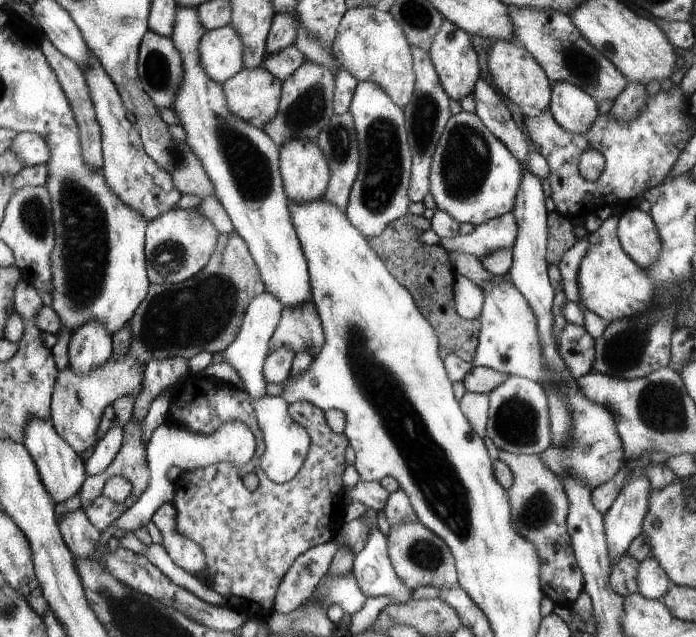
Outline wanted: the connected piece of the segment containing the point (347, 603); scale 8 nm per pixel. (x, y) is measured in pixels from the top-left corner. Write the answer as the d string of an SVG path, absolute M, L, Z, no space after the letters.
M355 570L341 574L325 572L313 586L311 594L297 606L297 610L303 610L303 606L313 604L321 608L331 608L339 606L339 610L345 614L345 618L351 618L365 606L367 598L361 594L357 580L355 580Z

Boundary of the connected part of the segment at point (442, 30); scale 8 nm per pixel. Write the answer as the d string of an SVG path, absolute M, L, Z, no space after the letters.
M443 20L441 26L433 32L431 36L431 48L427 52L429 62L441 82L443 92L447 94L449 100L461 100L463 96L467 96L477 80L479 80L479 64L477 64L477 54L473 52L473 46L469 42L469 34L465 34L461 28L457 28L455 24Z

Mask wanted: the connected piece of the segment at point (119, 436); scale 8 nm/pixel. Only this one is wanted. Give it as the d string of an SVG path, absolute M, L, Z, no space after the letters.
M111 420L105 436L97 442L97 446L93 446L93 450L91 450L93 454L83 460L85 476L89 478L89 476L105 470L109 466L109 462L117 456L121 444L123 444L123 428L115 420Z

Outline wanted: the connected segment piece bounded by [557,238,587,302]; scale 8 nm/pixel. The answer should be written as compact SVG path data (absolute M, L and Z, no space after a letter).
M587 238L577 240L573 246L569 246L561 258L557 260L557 270L559 270L559 282L565 294L565 300L575 302L577 298L577 288L575 288L575 272L577 272L577 264L581 260L581 256L585 254L585 242Z

